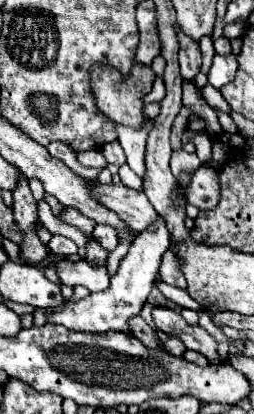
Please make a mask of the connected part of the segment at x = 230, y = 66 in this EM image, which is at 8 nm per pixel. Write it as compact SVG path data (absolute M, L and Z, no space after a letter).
M215 54L213 66L209 70L209 84L215 88L221 88L229 82L233 82L237 72L237 58L235 56L219 56Z

